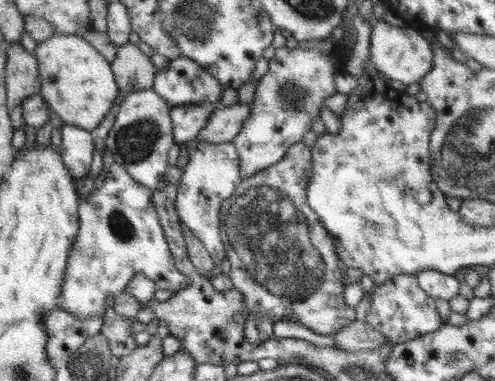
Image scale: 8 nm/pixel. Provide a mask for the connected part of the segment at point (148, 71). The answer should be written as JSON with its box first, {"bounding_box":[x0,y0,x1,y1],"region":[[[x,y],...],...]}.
{"bounding_box":[109,42,157,94],"region":[[[126,42],[118,46],[114,61],[109,64],[120,92],[129,94],[153,86],[157,70],[136,44]]]}

